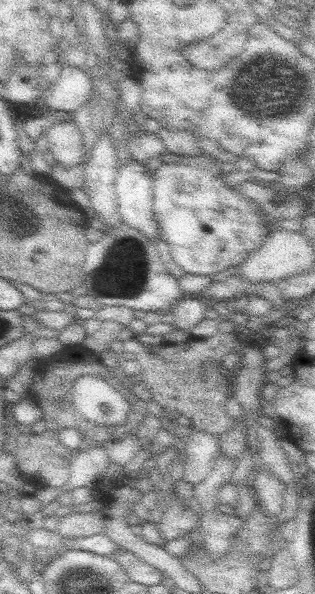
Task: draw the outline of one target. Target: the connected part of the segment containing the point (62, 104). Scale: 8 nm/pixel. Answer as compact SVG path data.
M63 65L45 102L54 111L74 113L91 99L93 77L79 66Z

